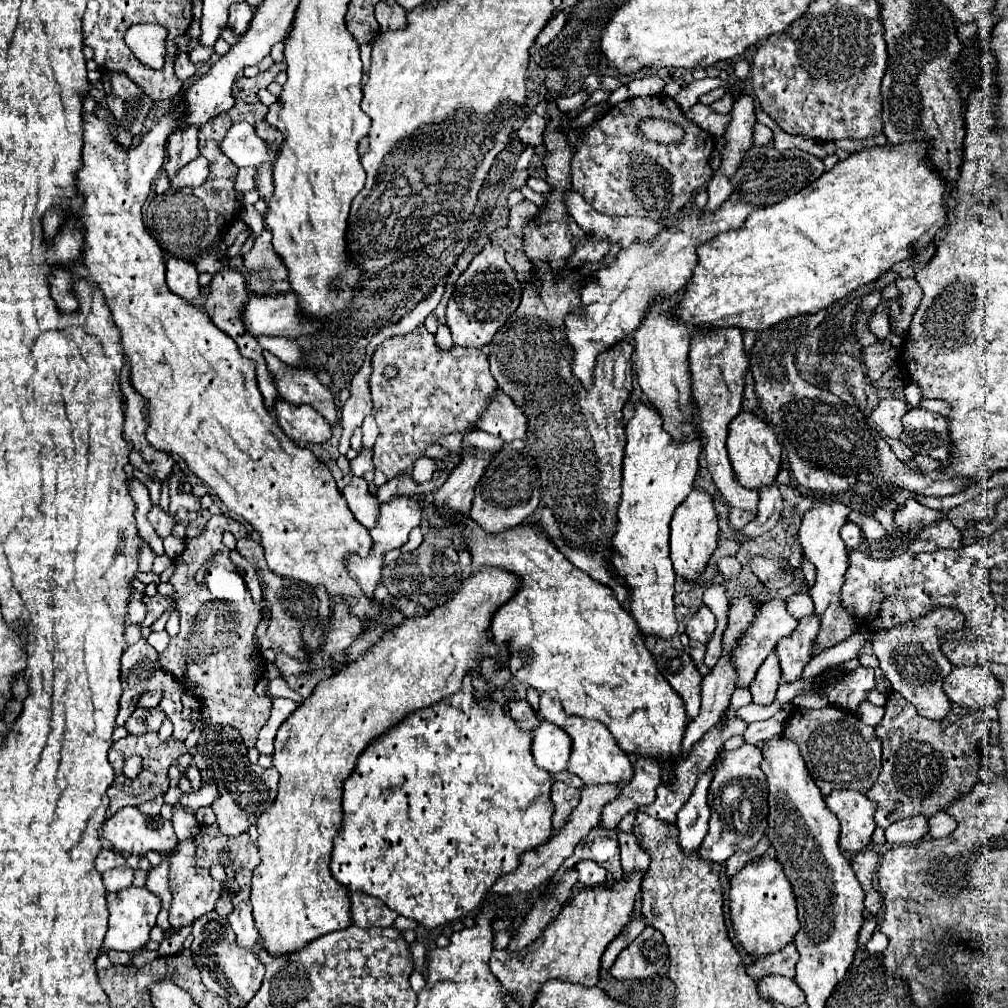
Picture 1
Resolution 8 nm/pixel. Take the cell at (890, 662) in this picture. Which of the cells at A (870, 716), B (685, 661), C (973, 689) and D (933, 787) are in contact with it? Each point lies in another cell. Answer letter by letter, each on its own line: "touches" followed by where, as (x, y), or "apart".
A: apart
B: apart
C: touches (943, 689)
D: touches (918, 710)

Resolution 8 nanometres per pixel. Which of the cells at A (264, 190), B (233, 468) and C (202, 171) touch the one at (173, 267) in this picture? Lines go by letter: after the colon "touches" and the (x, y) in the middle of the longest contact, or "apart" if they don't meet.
A: apart
B: touches (168, 286)
C: apart

